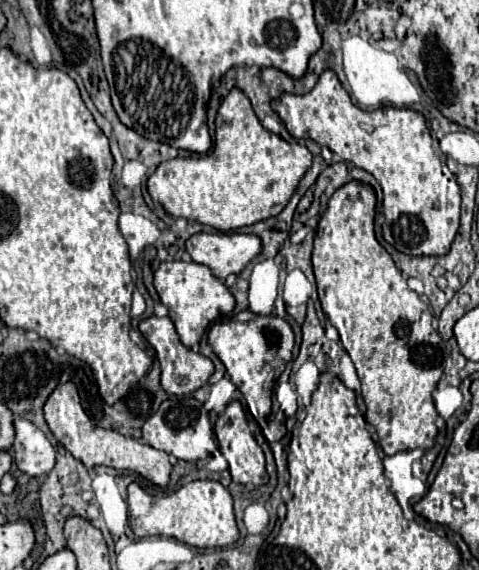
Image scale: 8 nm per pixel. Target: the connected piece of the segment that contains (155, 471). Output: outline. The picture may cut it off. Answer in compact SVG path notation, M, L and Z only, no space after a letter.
M64 383L58 385L52 395L48 397L46 405L44 405L44 419L52 431L52 435L78 459L82 461L86 467L94 467L94 465L104 465L104 467L114 467L114 469L126 469L126 471L136 471L140 473L144 479L148 479L154 485L168 485L170 481L170 471L172 465L168 461L168 453L158 451L146 443L140 443L138 439L132 437L124 437L112 429L102 429L96 427L88 415L84 413L82 405L80 405L80 397L78 397L78 389L74 383Z

